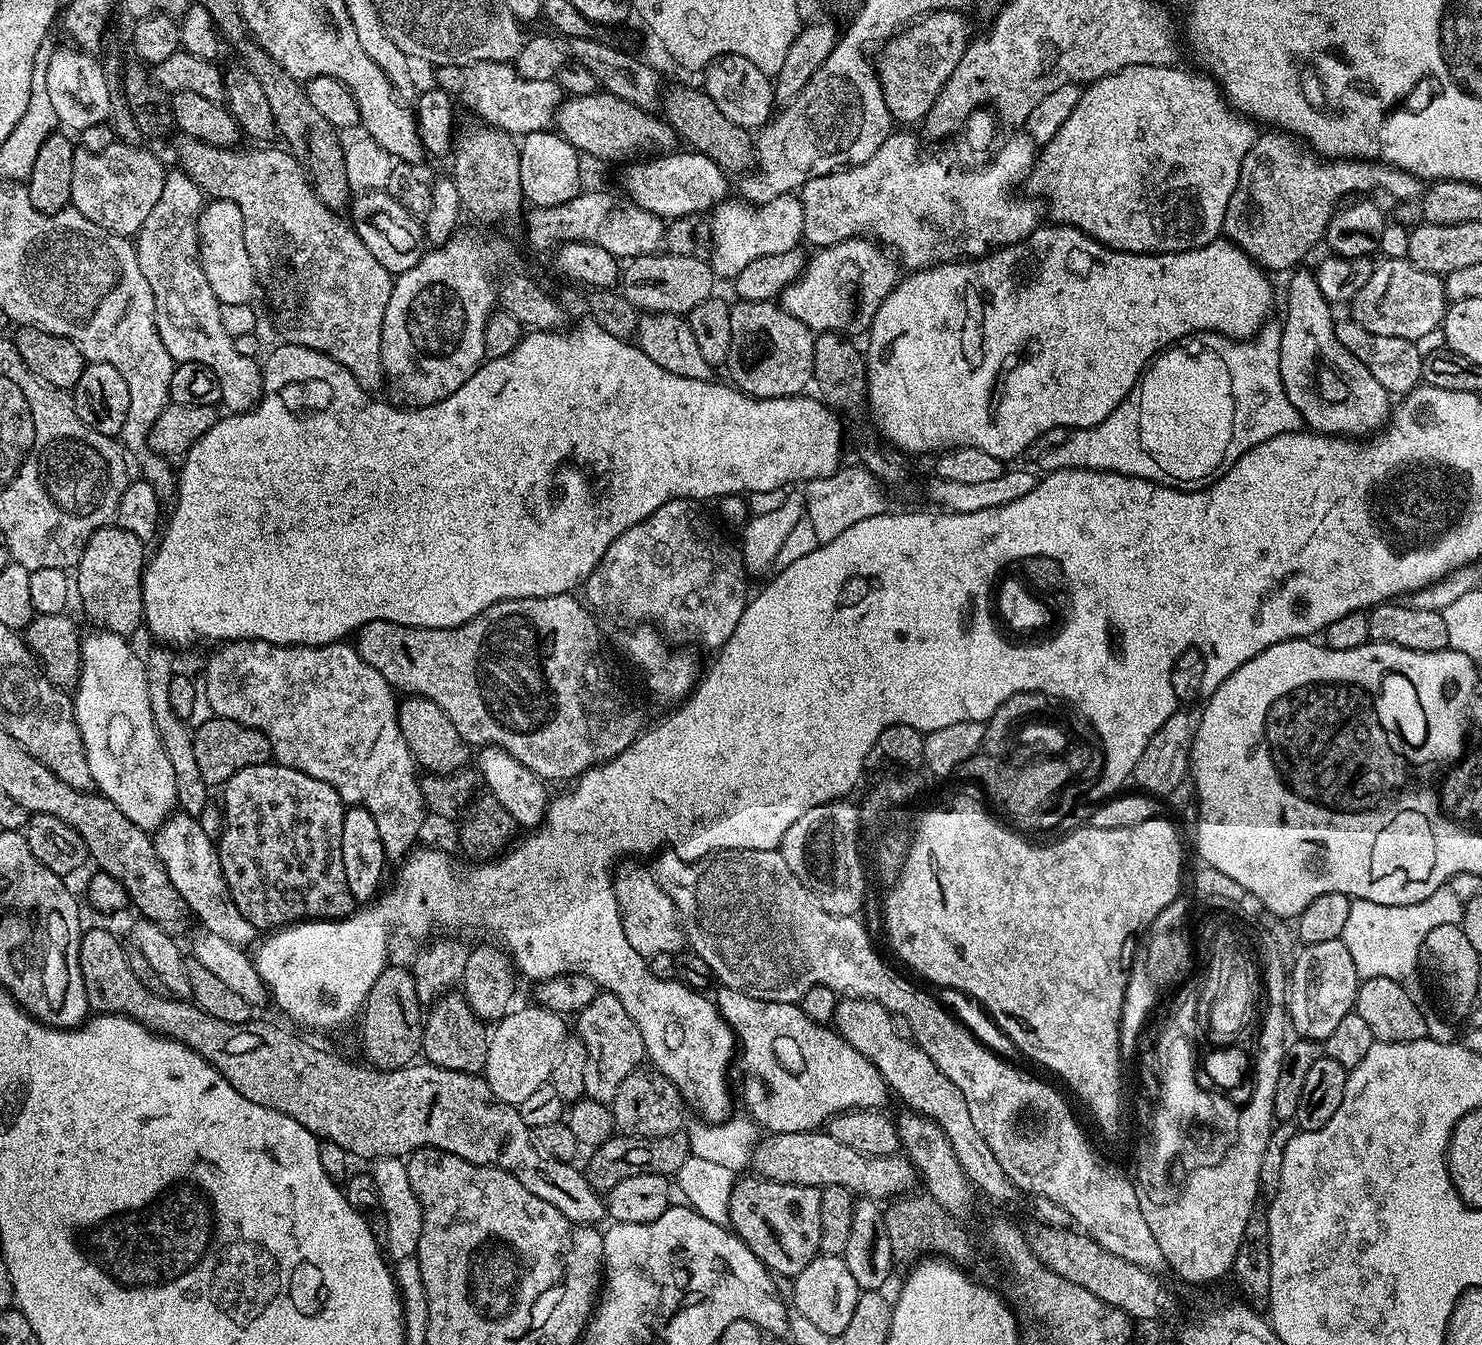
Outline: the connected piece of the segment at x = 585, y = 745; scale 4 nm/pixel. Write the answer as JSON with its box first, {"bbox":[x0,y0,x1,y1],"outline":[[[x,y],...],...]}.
{"bbox":[354,594,646,782],"outline":[[[554,594],[503,600],[456,628],[415,628],[375,620],[355,633],[354,647],[393,689],[425,696],[442,706],[469,745],[497,744],[541,780],[572,782],[587,768],[606,764],[622,754],[646,728],[643,710],[608,677],[600,657],[596,620],[576,598],[572,594]]]}

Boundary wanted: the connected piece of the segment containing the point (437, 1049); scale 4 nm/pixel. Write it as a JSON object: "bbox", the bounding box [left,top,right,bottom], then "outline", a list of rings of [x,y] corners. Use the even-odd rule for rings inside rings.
{"bbox":[421,990,489,1074],"outline":[[[452,990],[437,999],[425,1015],[421,1053],[427,1063],[439,1068],[478,1074],[485,1066],[489,1035],[485,1021],[470,1010],[463,993]]]}

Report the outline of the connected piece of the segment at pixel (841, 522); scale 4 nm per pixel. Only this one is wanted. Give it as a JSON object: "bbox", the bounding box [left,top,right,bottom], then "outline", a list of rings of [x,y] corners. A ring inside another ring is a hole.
{"bbox":[803,465,887,545],"outline":[[[857,465],[842,466],[826,478],[809,480],[803,494],[806,504],[806,518],[812,522],[816,537],[821,545],[838,538],[843,531],[850,529],[863,518],[880,516],[887,511],[886,504],[875,476],[868,469]]]}

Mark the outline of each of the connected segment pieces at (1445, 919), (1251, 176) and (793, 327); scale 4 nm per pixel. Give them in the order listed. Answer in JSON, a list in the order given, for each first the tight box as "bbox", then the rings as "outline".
[{"bbox":[1342,886,1464,982],"outline":[[[1452,886],[1434,890],[1430,898],[1406,906],[1382,906],[1378,902],[1352,900],[1342,939],[1346,950],[1350,950],[1350,958],[1354,958],[1356,973],[1361,980],[1390,978],[1404,982],[1422,964],[1426,934],[1430,934],[1434,926],[1460,924],[1463,919],[1464,904]]]},{"bbox":[1223,130,1422,273],"outline":[[[1276,130],[1267,132],[1266,136],[1257,135],[1244,156],[1238,186],[1234,186],[1230,206],[1226,206],[1223,235],[1269,273],[1287,273],[1303,265],[1300,263],[1308,251],[1325,239],[1327,226],[1337,212],[1336,203],[1344,194],[1389,192],[1396,202],[1420,197],[1422,181],[1406,170],[1375,160],[1323,160],[1303,140]]]},{"bbox":[726,300,816,400],"outline":[[[740,300],[731,305],[732,313],[730,314],[730,354],[726,371],[729,372],[731,383],[739,388],[742,392],[747,392],[750,396],[755,396],[757,400],[765,400],[766,398],[782,398],[783,396],[799,396],[805,391],[804,388],[813,383],[812,371],[814,370],[814,342],[816,336],[802,322],[798,322],[798,318],[791,316],[786,309],[780,307],[779,303],[772,300]]]}]

